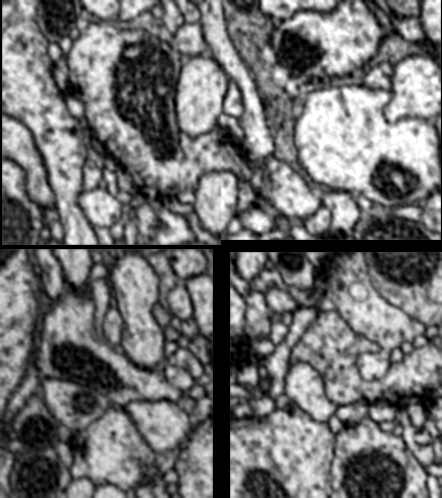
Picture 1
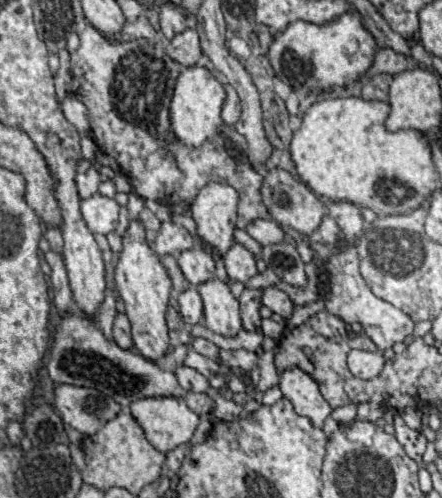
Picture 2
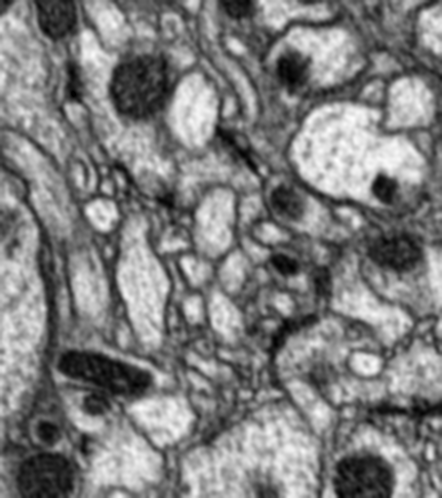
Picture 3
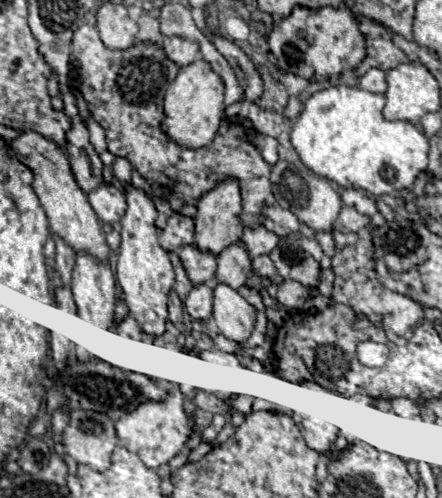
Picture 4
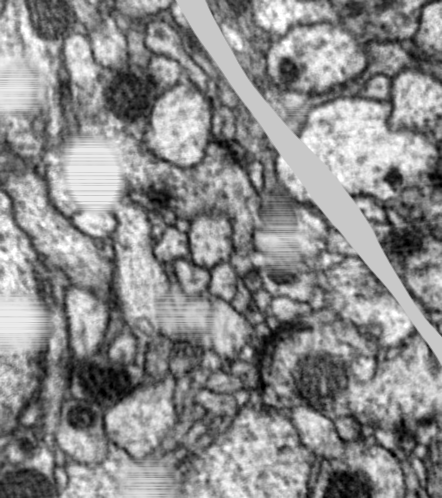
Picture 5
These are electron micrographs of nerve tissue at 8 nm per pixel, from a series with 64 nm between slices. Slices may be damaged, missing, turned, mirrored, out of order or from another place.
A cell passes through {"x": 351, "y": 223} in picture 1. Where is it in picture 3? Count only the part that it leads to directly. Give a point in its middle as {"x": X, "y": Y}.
{"x": 347, "y": 214}

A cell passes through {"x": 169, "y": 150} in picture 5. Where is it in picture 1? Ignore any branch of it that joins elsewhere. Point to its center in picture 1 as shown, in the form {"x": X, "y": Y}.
{"x": 203, "y": 90}

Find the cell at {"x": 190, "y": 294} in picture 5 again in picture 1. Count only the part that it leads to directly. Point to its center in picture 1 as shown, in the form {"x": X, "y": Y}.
{"x": 186, "y": 262}

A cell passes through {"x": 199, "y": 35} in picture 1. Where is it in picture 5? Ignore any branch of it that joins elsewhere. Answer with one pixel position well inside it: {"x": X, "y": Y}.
{"x": 165, "y": 71}

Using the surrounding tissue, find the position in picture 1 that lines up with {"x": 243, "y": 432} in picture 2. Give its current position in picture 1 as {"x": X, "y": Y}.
{"x": 251, "y": 434}

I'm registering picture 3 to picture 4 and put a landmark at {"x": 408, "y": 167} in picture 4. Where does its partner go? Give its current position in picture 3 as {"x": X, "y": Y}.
{"x": 403, "y": 182}

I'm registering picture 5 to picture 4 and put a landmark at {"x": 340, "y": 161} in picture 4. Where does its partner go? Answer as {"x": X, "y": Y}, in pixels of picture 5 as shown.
{"x": 348, "y": 169}

